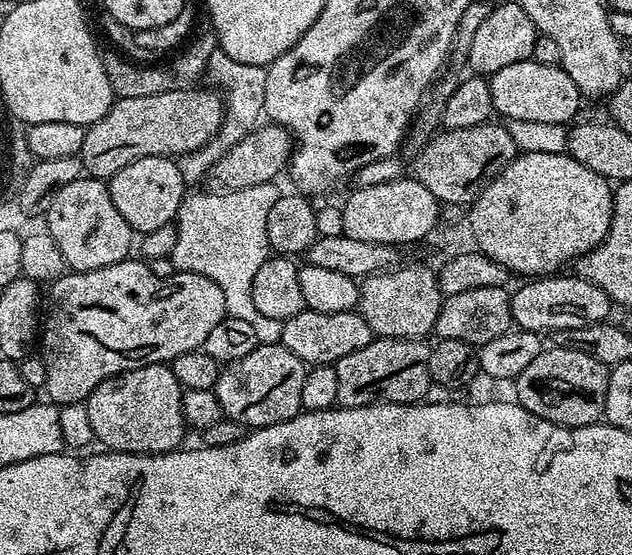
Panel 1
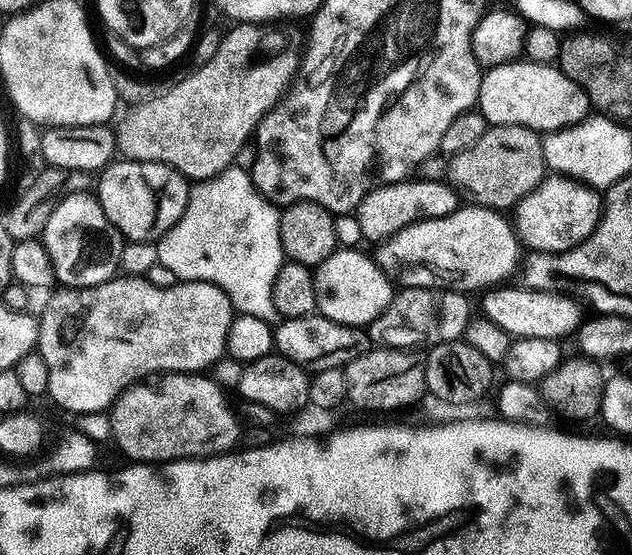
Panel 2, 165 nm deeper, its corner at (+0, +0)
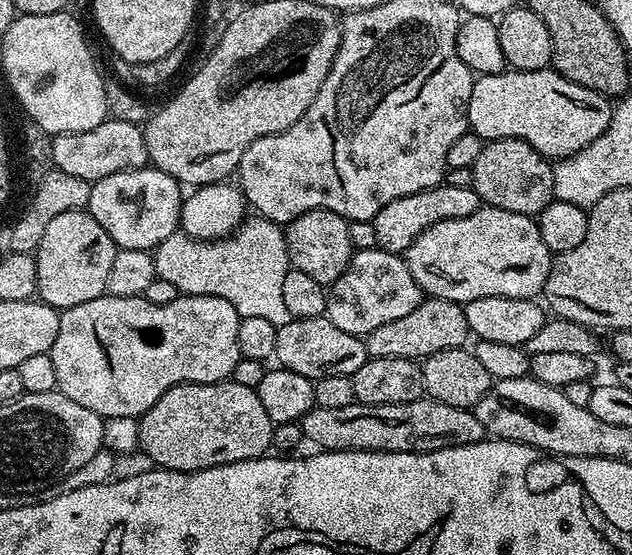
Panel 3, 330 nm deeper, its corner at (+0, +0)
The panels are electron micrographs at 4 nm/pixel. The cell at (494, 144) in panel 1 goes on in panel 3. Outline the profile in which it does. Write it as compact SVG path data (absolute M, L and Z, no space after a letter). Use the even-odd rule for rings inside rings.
M502 138L487 141L482 154L478 154L478 162L474 162L472 173L472 189L476 191L480 201L489 208L510 210L514 214L536 218L554 199L554 178L549 157L534 150L534 146L530 146L530 142L525 140Z

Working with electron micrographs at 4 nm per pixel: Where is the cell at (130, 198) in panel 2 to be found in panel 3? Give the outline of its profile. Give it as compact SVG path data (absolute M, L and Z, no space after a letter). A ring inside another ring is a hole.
M127 168L95 181L86 211L110 234L117 249L154 250L180 228L182 185L160 168Z

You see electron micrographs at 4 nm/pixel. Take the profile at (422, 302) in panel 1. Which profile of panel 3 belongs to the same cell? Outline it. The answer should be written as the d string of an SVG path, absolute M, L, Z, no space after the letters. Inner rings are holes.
M428 296L421 299L410 314L402 318L394 318L394 322L386 322L386 326L378 326L366 338L369 357L378 358L406 358L423 362L428 356L438 351L450 350L451 348L464 348L470 340L464 305L455 304L452 300Z

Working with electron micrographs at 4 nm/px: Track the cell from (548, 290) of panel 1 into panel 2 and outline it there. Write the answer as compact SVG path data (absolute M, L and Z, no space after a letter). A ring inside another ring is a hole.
M493 286L483 293L482 312L490 318L490 322L498 322L498 326L502 326L502 330L506 330L514 338L525 336L560 340L564 336L571 337L582 323L581 305L563 292L539 292L523 286L504 287L508 286Z

